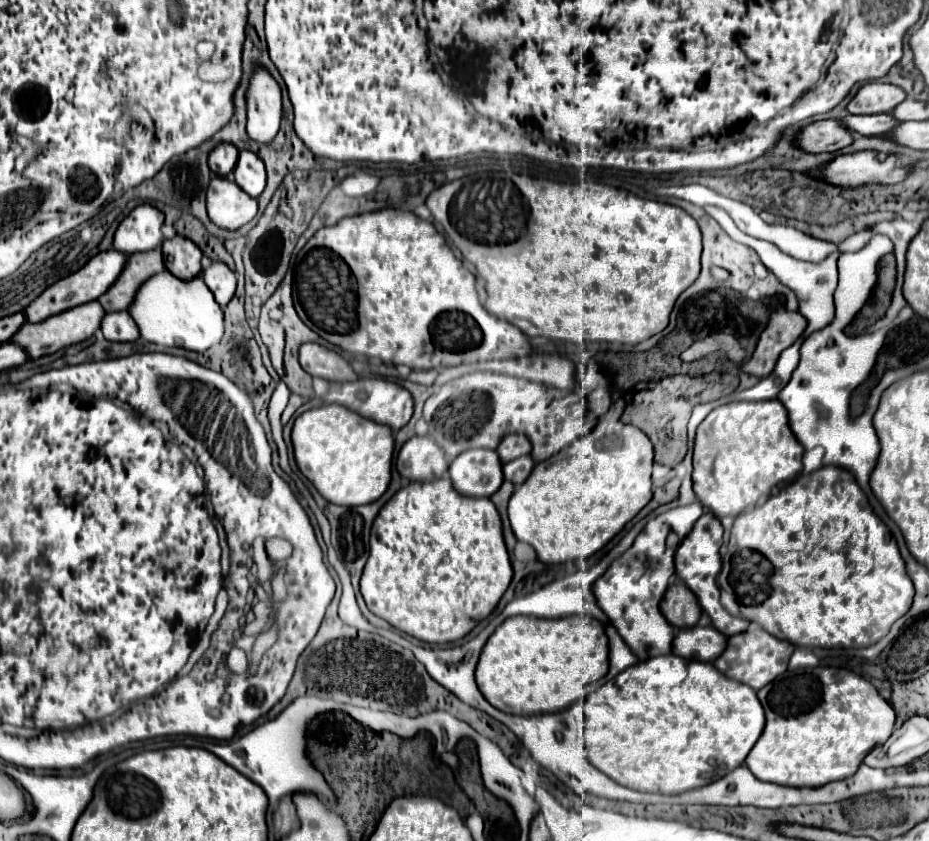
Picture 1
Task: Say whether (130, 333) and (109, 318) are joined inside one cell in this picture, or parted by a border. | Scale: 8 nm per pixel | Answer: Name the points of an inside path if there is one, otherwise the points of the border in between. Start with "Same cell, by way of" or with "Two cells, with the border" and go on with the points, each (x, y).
Same cell, by way of (123, 322)

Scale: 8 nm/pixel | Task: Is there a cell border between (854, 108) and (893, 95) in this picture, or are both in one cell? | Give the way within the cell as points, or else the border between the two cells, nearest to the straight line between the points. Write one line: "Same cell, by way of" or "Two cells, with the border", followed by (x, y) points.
Same cell, by way of (874, 107)

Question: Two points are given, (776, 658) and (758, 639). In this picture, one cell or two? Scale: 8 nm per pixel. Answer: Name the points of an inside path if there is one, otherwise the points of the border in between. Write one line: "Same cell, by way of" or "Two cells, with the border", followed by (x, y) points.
Same cell, by way of (776, 652)

